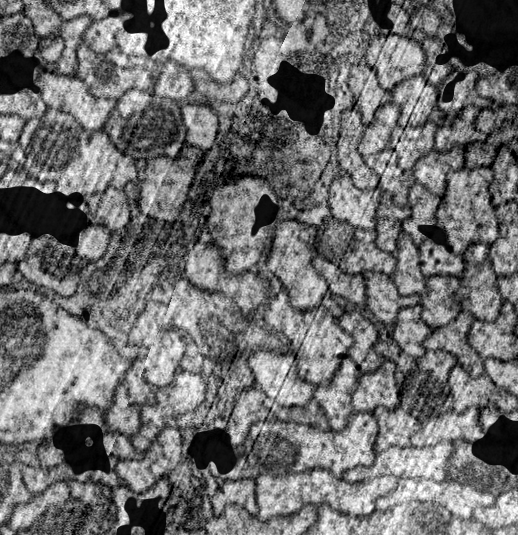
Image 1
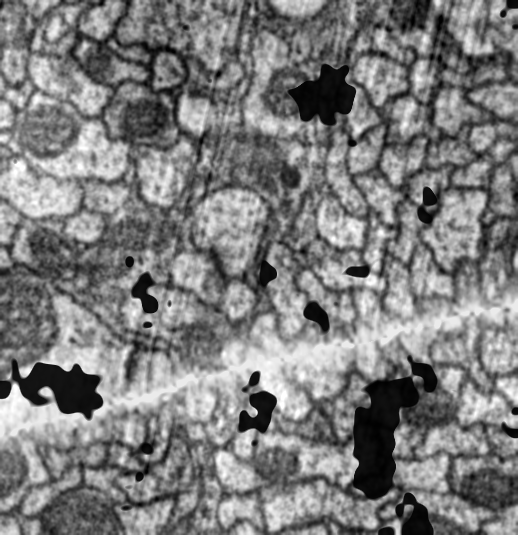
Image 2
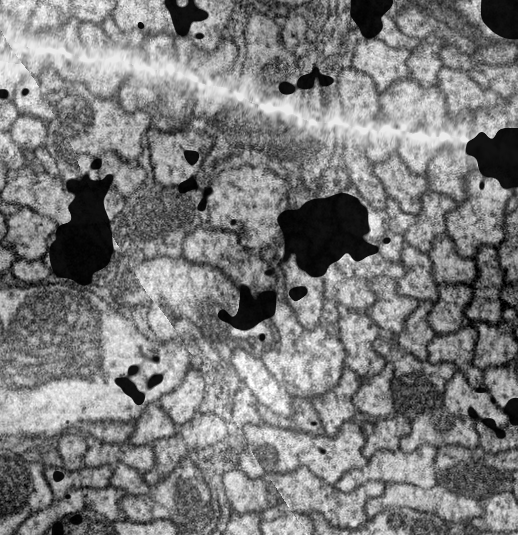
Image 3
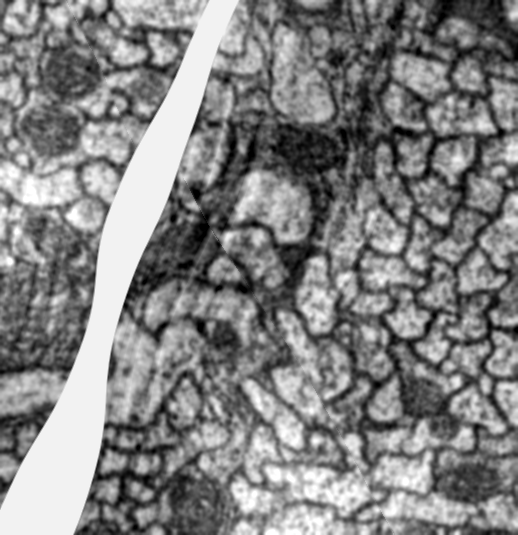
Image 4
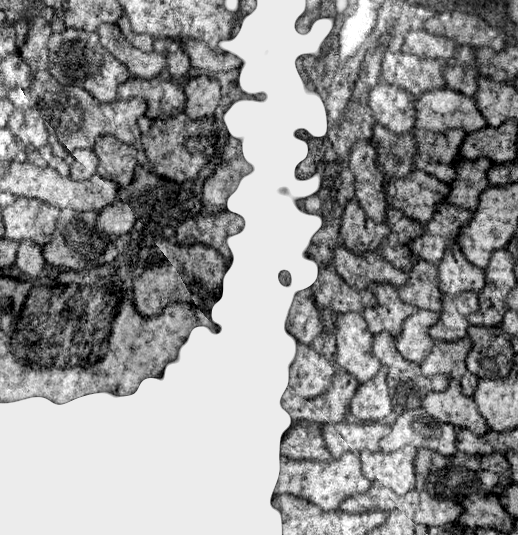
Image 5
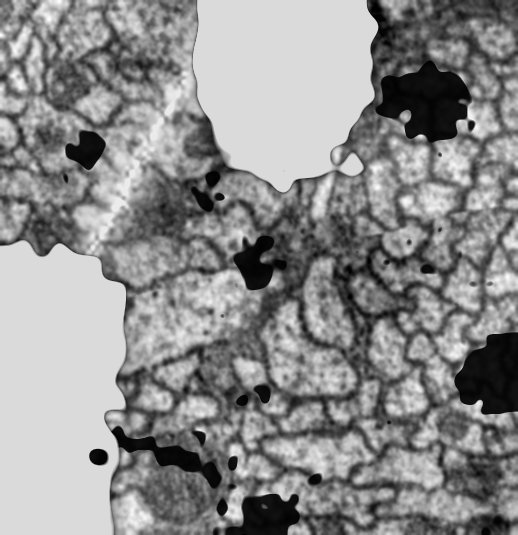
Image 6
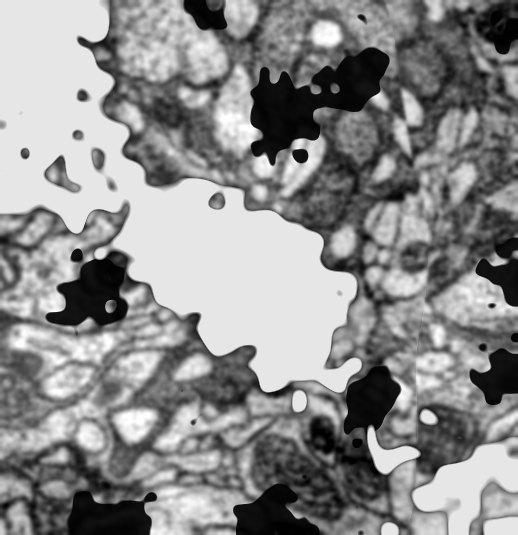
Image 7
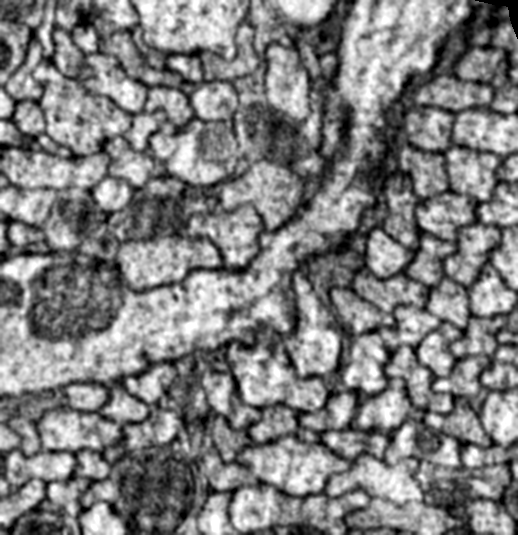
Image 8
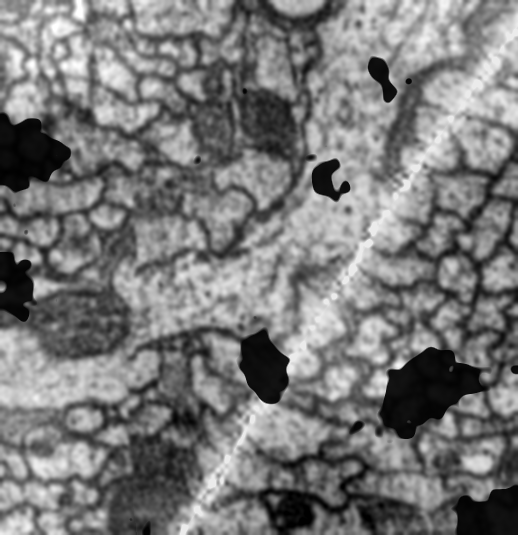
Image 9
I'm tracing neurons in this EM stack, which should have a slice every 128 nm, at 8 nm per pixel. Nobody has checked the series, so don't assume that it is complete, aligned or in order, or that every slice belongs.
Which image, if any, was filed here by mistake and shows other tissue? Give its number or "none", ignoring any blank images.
7

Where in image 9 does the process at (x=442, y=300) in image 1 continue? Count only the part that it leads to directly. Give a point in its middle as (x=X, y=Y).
(x=490, y=311)

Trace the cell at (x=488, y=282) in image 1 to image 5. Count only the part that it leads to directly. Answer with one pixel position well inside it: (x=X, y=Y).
(x=502, y=281)

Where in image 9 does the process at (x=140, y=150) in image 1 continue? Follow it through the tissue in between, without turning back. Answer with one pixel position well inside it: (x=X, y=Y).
(x=150, y=87)

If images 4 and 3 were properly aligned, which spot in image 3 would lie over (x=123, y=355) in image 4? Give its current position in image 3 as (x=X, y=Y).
(x=123, y=354)

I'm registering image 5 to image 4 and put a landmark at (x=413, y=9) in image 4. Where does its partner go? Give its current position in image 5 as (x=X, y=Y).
(x=395, y=6)

